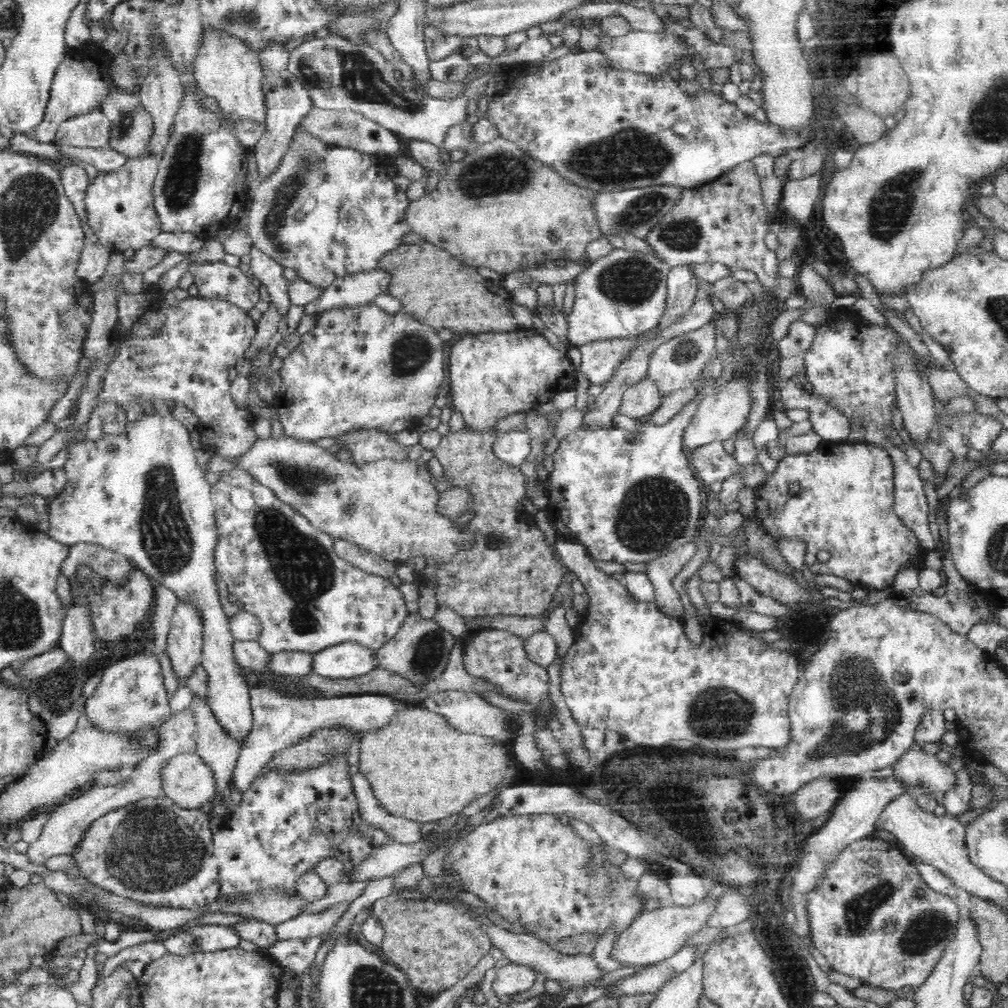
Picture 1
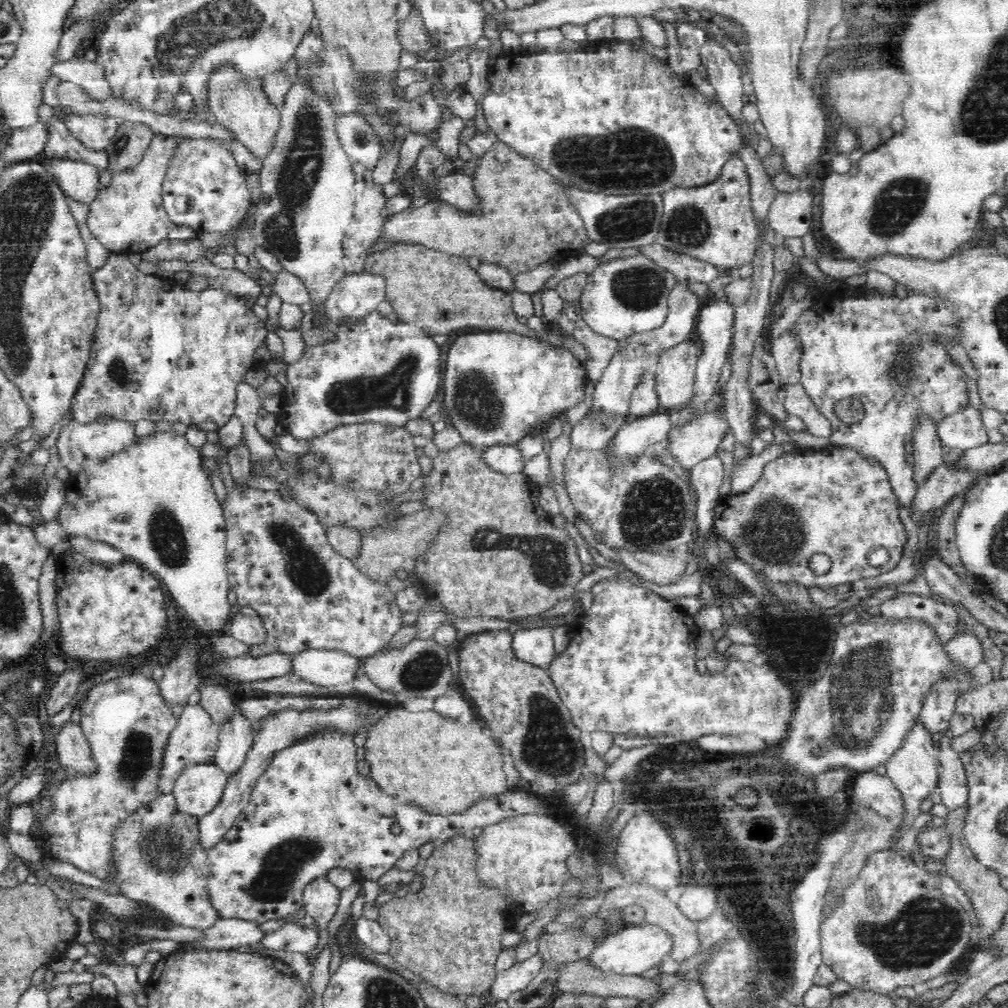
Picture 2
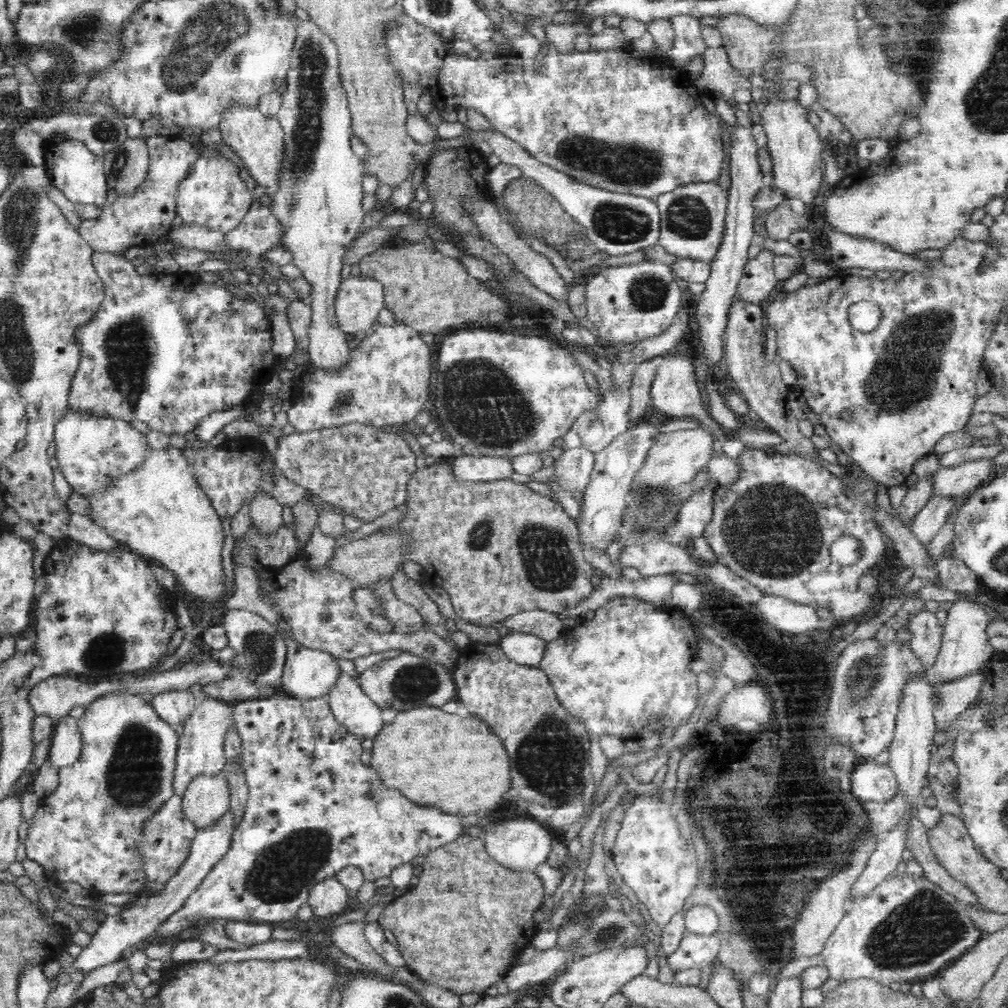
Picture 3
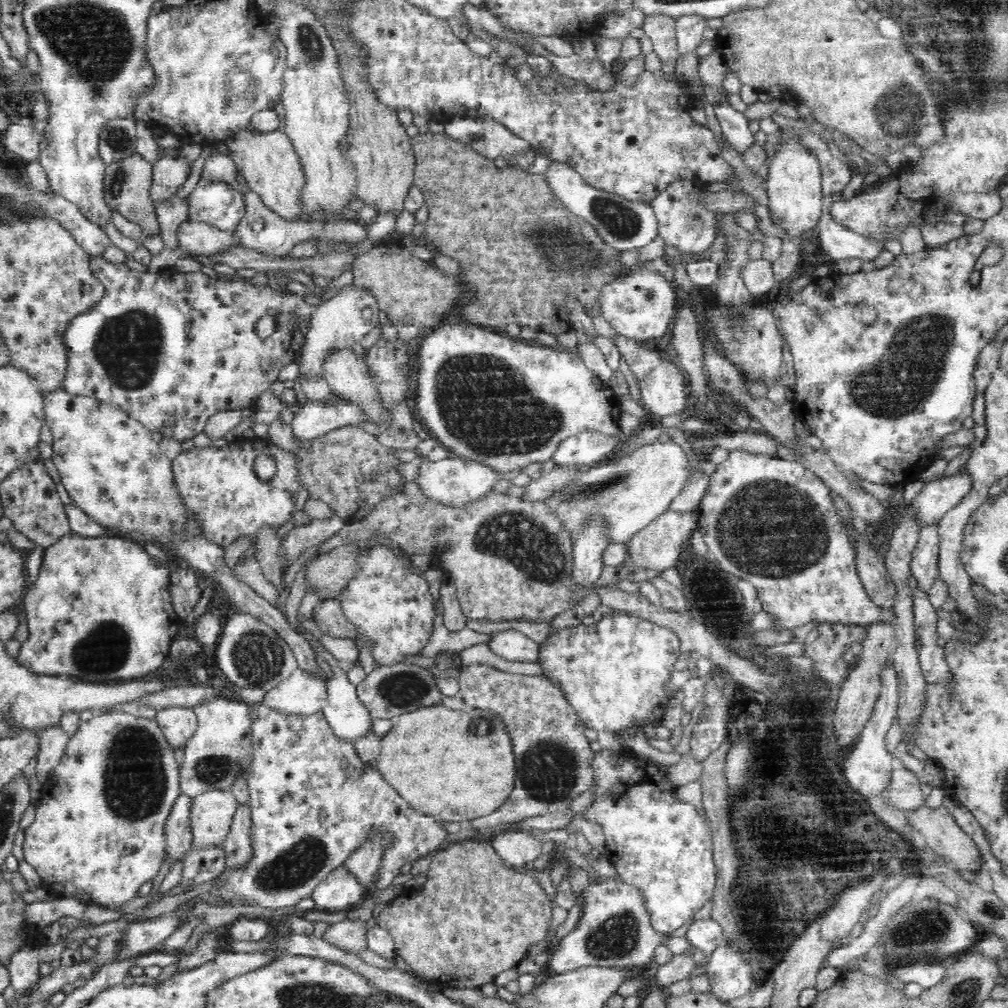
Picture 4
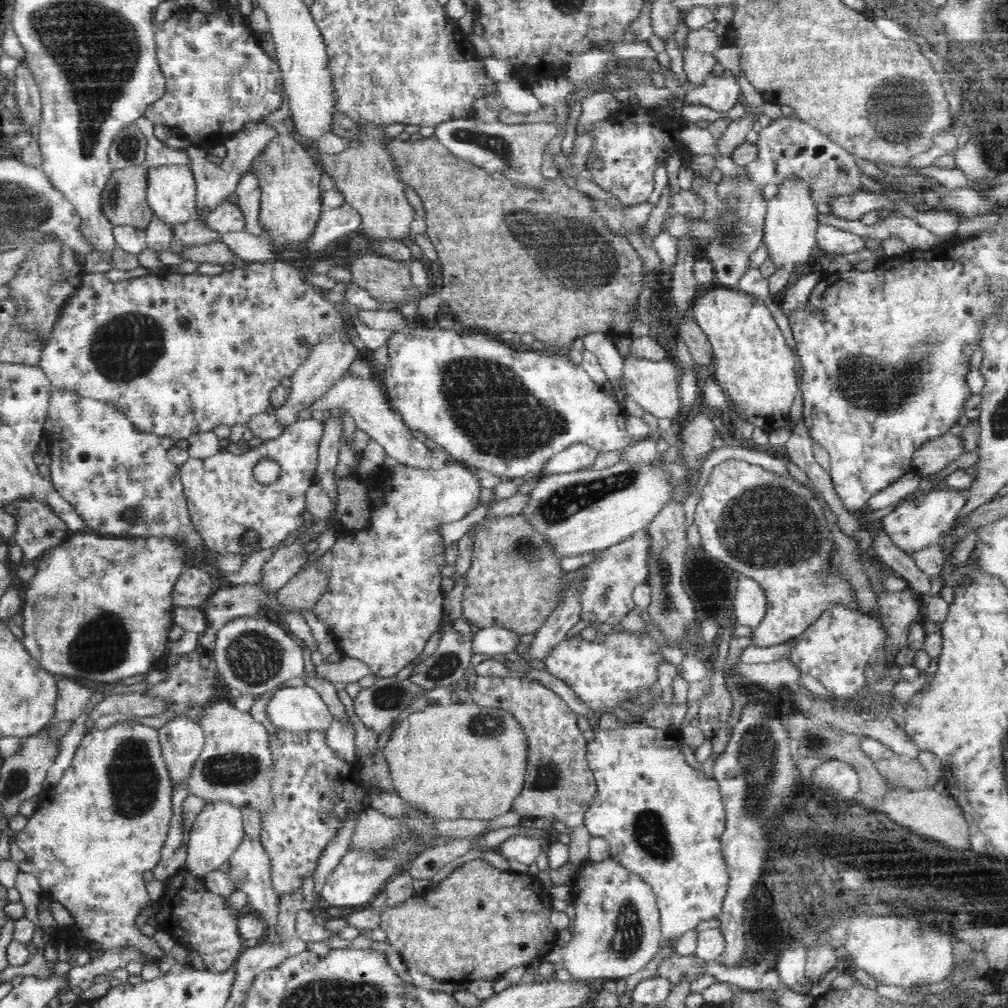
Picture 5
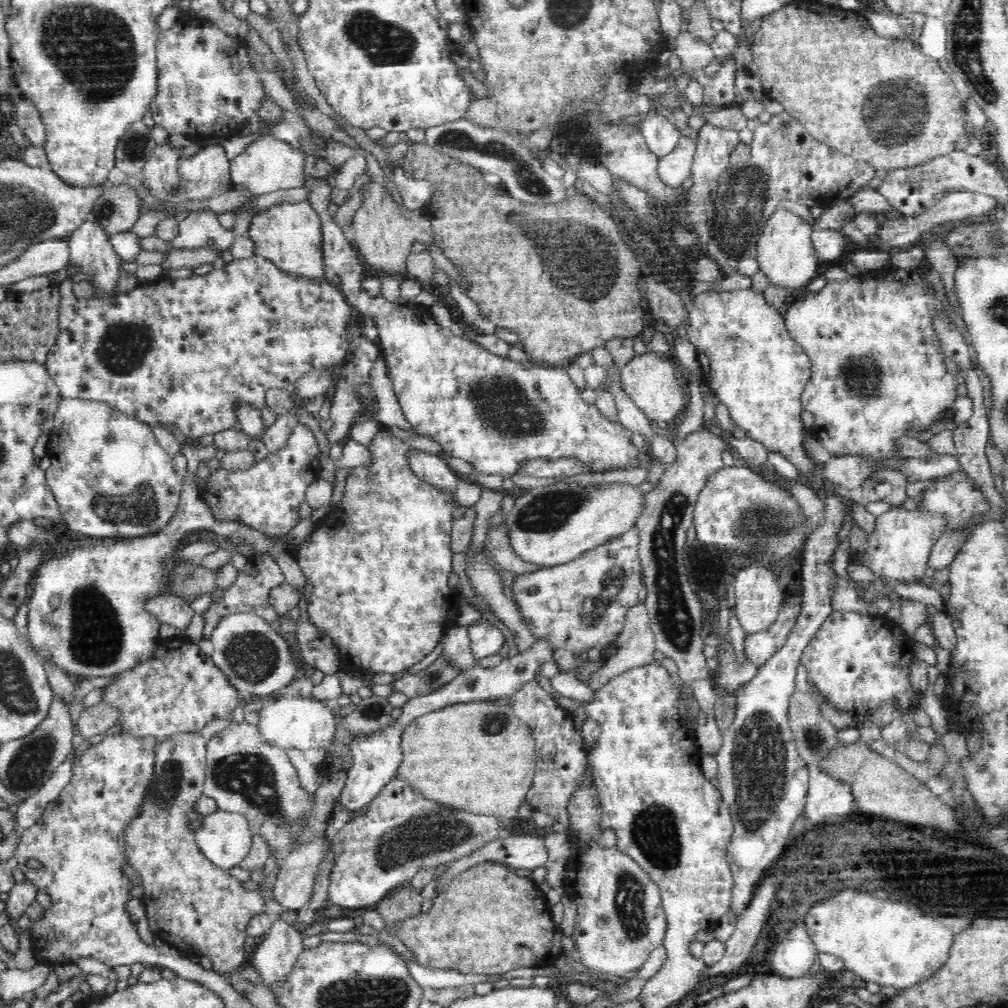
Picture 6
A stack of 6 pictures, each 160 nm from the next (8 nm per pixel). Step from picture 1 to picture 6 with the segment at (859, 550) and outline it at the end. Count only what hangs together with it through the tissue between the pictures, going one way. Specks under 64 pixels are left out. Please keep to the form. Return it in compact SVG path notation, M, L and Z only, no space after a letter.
M740 462L723 466L707 478L694 510L697 539L724 552L752 556L775 574L782 590L780 612L766 630L745 636L744 654L750 663L762 666L786 642L803 610L802 562L808 540L813 536L810 520L798 500L778 482L764 478L760 471Z

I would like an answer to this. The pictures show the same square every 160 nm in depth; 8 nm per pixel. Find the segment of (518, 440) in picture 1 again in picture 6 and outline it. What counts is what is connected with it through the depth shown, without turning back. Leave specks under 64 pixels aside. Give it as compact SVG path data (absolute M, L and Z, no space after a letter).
M380 424L372 446L368 446L374 454L374 462L369 466L350 468L340 507L329 510L325 519L316 524L310 538L297 546L296 561L298 561L306 578L310 580L313 588L306 613L308 613L308 618L314 625L322 628L324 633L332 638L336 648L339 650L342 670L348 674L354 668L355 670L372 670L374 674L380 672L396 674L408 669L434 650L445 630L449 628L452 616L456 616L456 612L452 609L452 603L459 600L459 594L456 588L452 590L448 587L448 576L452 572L452 554L454 554L451 547L451 531L455 522L454 514L460 508L460 504L458 504L458 498L456 498L453 490L443 490L438 486L433 486L412 473L408 460L405 458L407 446Z

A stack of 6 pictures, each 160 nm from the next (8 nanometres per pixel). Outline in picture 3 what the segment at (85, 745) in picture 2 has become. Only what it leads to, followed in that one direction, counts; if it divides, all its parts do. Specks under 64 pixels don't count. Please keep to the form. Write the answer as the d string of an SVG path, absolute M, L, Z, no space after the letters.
M68 714L56 721L51 739L48 756L50 763L62 768L72 766L80 760L83 743L77 719Z

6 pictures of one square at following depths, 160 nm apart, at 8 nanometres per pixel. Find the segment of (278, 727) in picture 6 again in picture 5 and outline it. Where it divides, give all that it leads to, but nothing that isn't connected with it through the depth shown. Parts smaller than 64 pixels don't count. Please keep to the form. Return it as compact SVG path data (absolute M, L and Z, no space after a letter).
M302 681L274 690L266 714L276 727L293 731L326 732L334 719L320 693Z

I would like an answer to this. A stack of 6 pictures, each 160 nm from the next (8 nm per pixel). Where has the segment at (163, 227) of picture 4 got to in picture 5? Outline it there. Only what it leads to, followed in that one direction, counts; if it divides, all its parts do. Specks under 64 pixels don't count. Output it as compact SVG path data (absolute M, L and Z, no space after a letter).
M187 166L148 168L147 199L155 216L170 228L198 212L194 173Z

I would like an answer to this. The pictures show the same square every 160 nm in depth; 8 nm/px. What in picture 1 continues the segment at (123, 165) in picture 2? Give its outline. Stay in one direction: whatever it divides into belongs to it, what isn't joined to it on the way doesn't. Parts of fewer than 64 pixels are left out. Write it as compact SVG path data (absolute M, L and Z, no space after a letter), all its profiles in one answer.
M140 102L128 112L111 122L108 147L126 155L138 157L143 154L153 131L153 117Z

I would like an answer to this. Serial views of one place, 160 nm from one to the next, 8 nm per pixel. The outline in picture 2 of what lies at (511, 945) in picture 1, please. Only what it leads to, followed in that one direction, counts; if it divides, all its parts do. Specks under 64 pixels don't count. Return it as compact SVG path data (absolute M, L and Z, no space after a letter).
M590 956L579 958L576 962L560 963L558 966L558 982L556 982L558 993L595 995L601 998L628 996L629 998L640 998L648 1000L651 997L657 998L660 990L660 984L642 978L638 975L615 974L614 972L602 972L601 969L593 964Z

